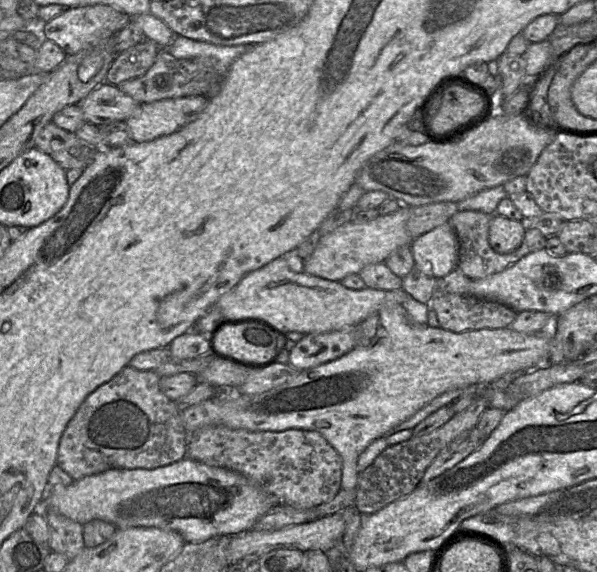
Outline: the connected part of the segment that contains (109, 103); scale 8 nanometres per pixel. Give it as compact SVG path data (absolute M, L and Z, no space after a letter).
M102 83L77 103L86 122L94 125L113 121L126 121L140 103L120 90L116 85Z

